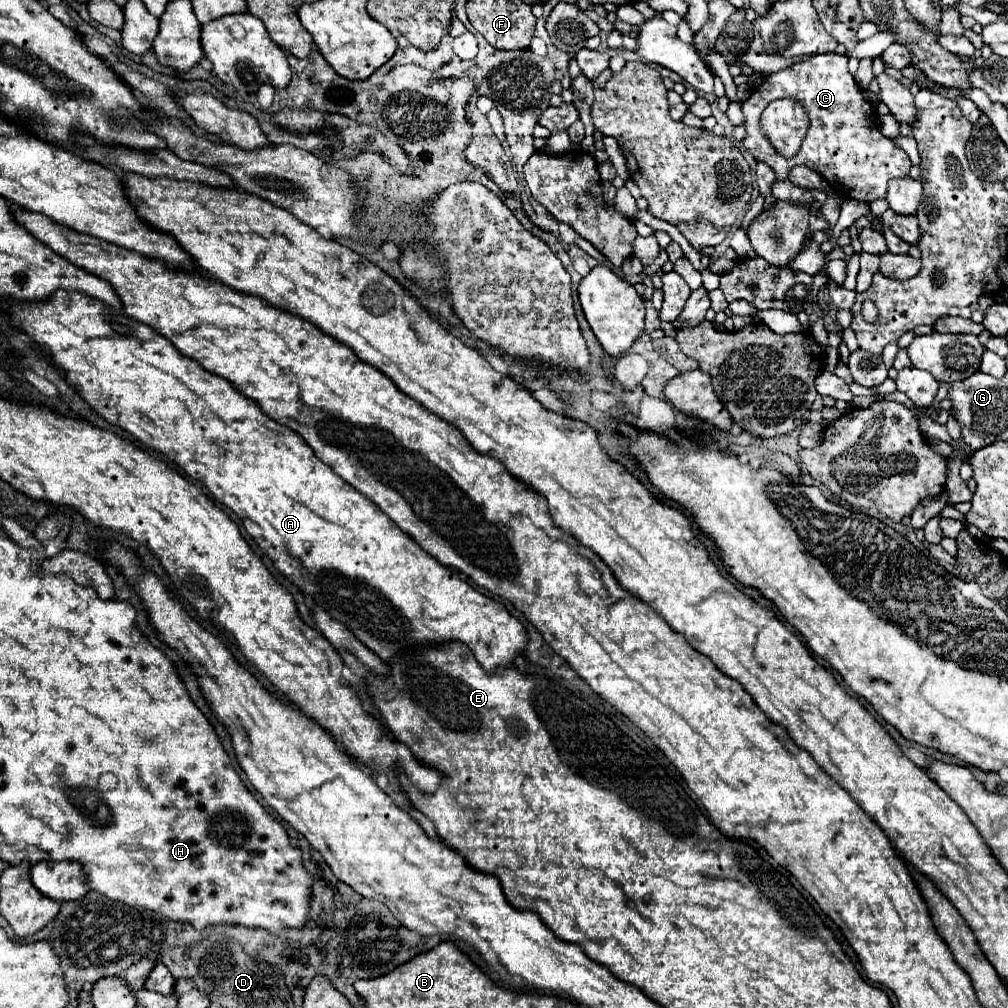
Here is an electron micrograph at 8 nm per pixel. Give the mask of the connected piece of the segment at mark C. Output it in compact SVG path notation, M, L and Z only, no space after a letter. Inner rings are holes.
M826 53L810 57L806 61L794 63L788 69L768 75L760 87L752 89L750 99L742 103L742 111L746 117L748 137L740 141L740 145L756 159L768 163L776 171L778 179L786 179L792 167L806 165L818 171L840 197L870 203L874 199L886 197L886 185L890 179L906 177L910 171L912 163L908 155L898 149L892 139L880 133L876 113L872 105L862 99L862 91L852 79L852 73L848 71L848 57L844 55ZM778 97L800 99L812 119L812 127L792 159L782 159L782 155L776 153L759 124L764 107Z

